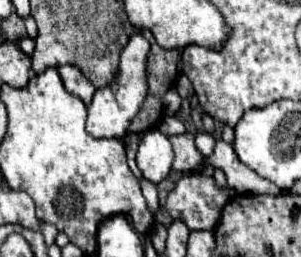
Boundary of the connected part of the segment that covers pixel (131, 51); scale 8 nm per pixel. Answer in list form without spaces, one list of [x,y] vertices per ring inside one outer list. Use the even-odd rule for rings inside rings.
[[[132,35],[130,43],[124,47],[122,57],[120,57],[120,71],[116,79],[104,87],[98,89],[90,107],[88,107],[88,121],[86,121],[86,131],[92,137],[114,137],[114,139],[124,139],[128,133],[128,125],[138,113],[144,97],[146,97],[146,57],[150,51],[150,43],[140,35]]]

